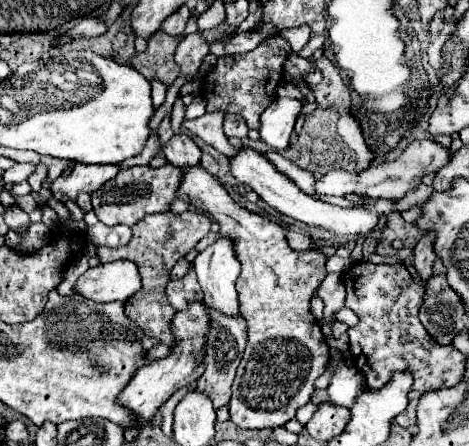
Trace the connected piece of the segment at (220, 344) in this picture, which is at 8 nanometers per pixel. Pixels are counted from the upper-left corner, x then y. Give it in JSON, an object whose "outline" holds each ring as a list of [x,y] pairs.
{"outline":[[[208,308],[208,314],[210,314],[210,334],[206,340],[206,356],[204,356],[206,370],[200,376],[196,388],[214,402],[214,408],[222,408],[230,400],[230,386],[232,386],[236,368],[242,360],[242,352],[246,346],[246,320],[242,316],[234,316],[234,318],[222,316],[220,312],[212,308]]]}

